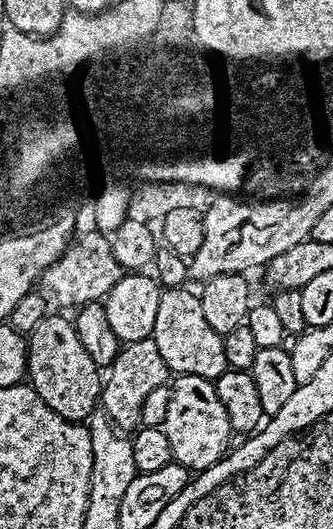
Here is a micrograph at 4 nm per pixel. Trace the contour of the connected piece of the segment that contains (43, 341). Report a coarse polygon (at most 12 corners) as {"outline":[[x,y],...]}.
{"outline":[[47,315],[26,342],[36,395],[82,423],[104,377],[69,316]]}

